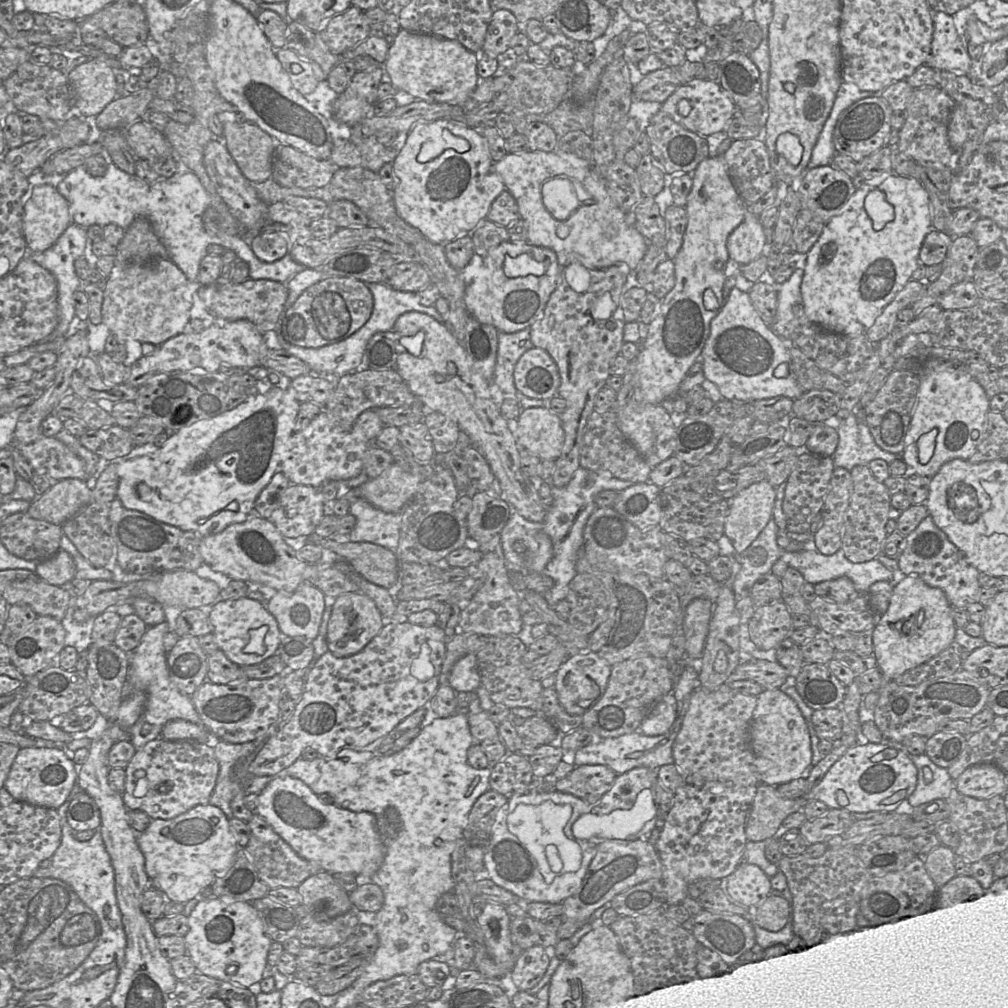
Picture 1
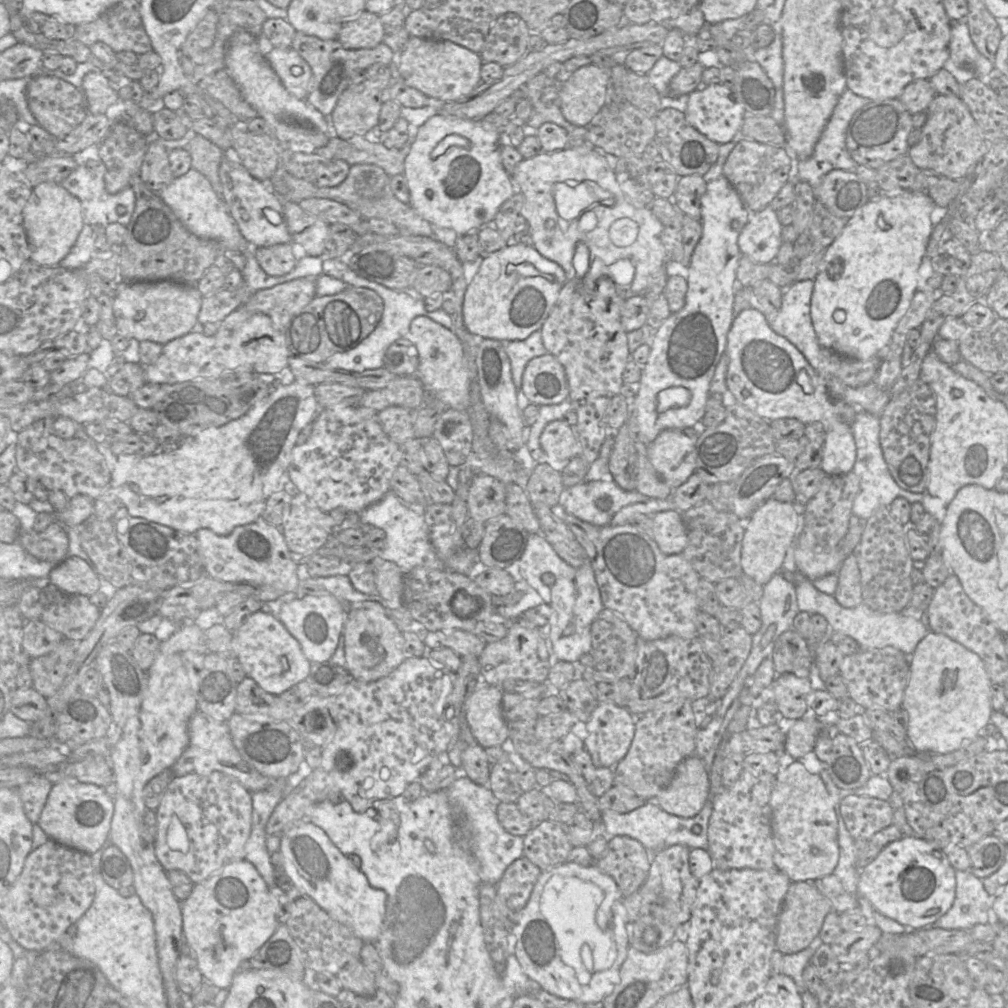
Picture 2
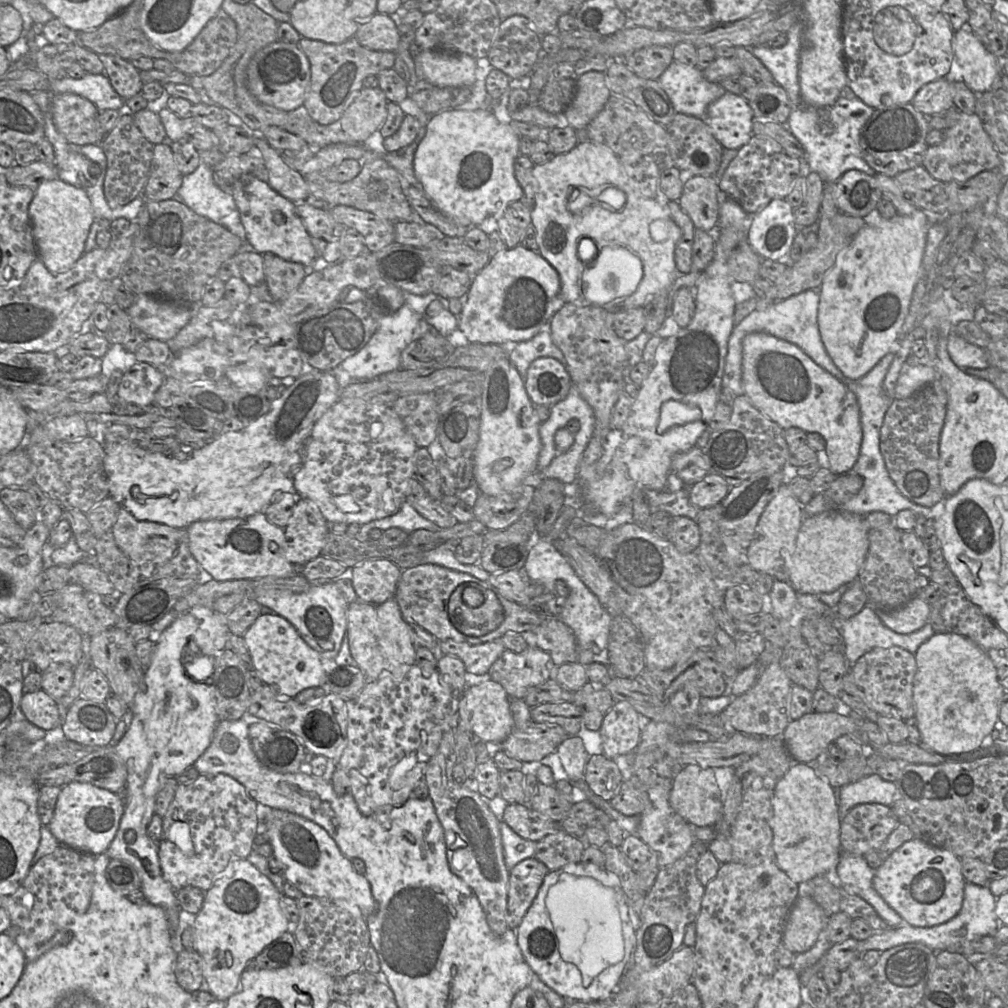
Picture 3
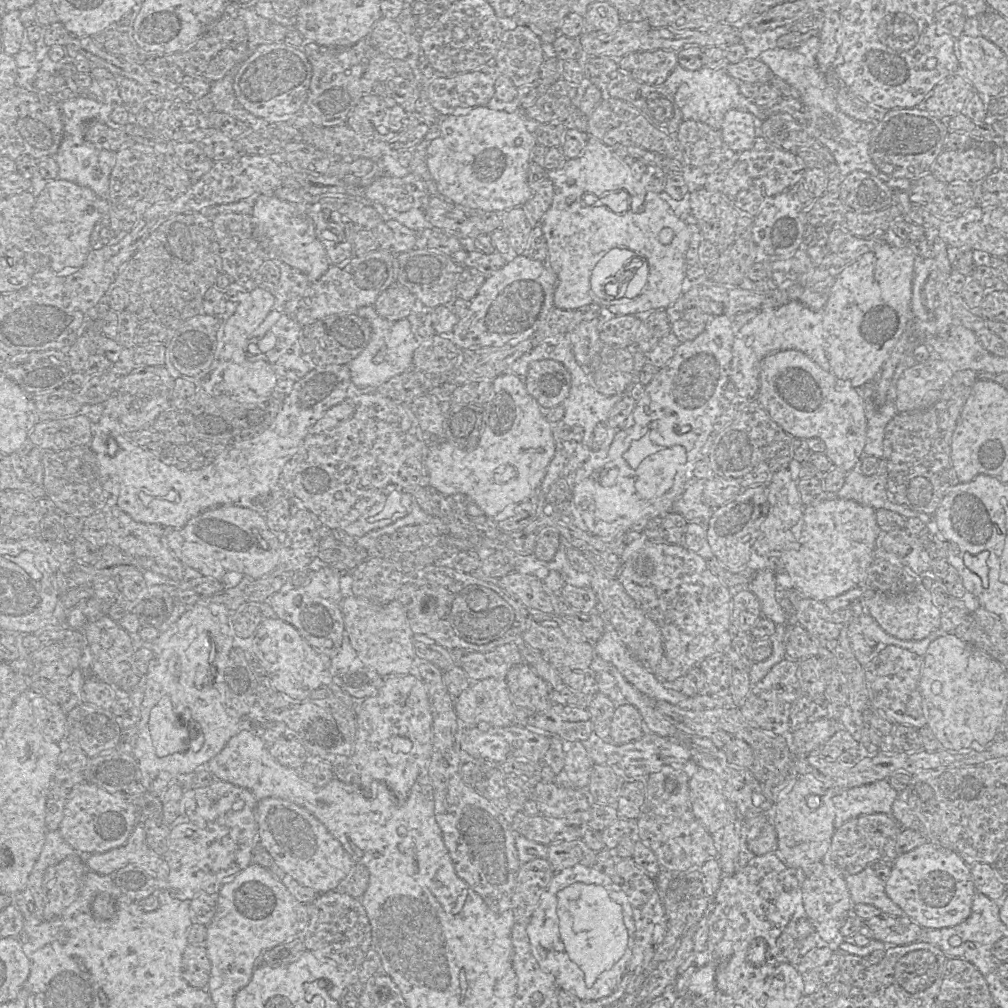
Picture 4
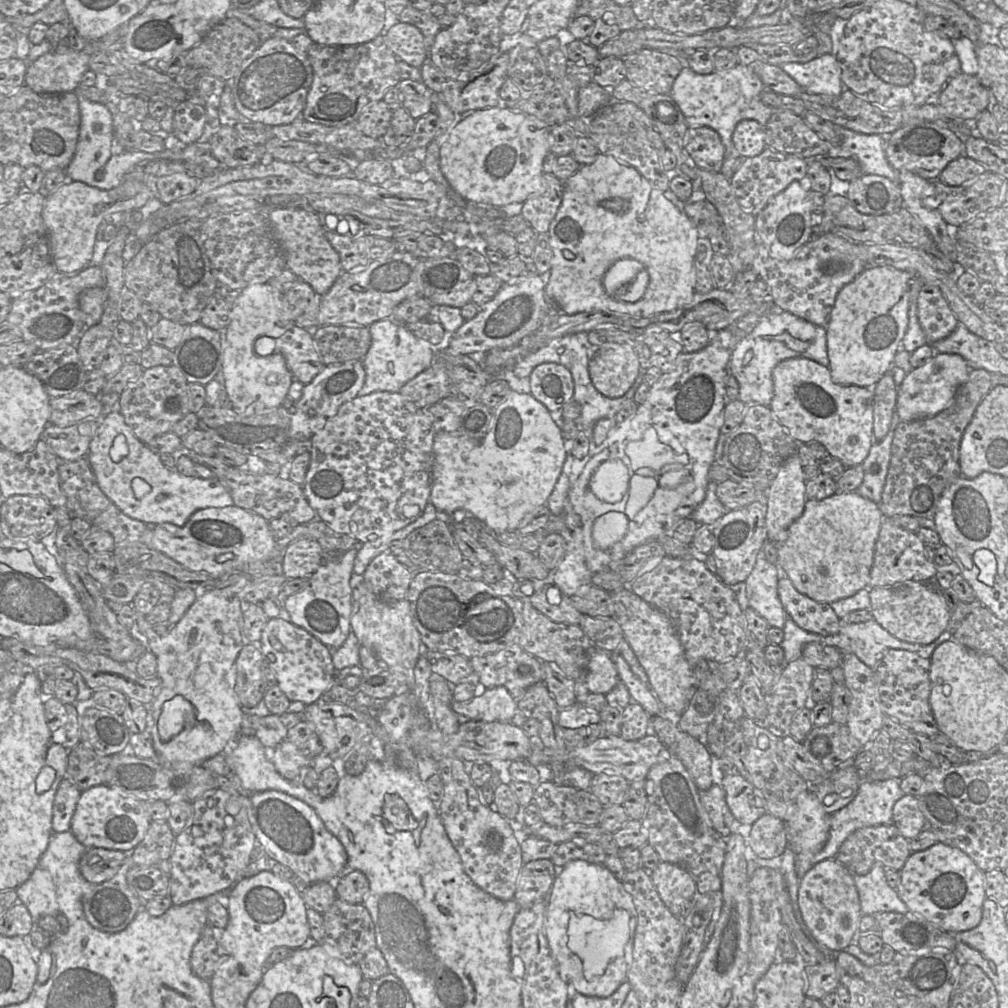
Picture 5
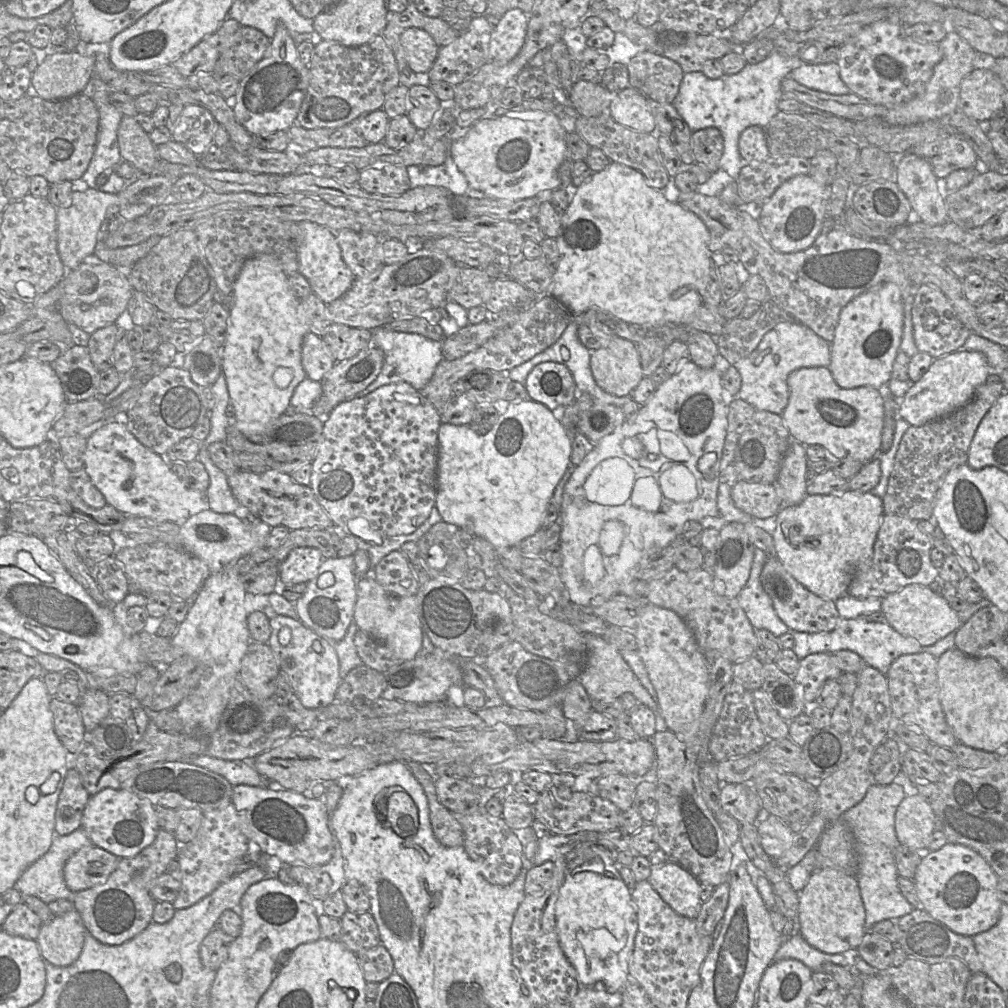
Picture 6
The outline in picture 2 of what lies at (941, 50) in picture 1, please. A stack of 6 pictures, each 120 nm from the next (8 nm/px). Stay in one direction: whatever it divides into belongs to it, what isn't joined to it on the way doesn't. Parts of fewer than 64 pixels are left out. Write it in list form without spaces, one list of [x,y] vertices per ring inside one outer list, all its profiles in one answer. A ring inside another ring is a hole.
[[[951,21],[949,60],[979,80],[993,69],[993,62],[979,53],[973,44],[965,21]]]

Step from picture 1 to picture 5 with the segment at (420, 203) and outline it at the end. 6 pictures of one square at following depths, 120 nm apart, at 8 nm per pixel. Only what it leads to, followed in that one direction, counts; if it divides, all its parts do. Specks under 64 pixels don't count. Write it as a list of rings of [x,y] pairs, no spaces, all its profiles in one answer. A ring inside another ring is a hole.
[[[489,107],[455,115],[452,129],[440,147],[440,170],[466,201],[505,206],[544,193],[543,160],[550,151],[550,126],[533,115],[510,108]]]

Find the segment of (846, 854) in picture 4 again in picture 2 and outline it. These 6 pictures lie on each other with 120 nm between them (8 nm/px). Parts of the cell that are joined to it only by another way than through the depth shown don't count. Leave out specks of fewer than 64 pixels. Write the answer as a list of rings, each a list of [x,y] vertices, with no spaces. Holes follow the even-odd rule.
[[[847,795],[840,800],[840,813],[854,840],[869,840],[875,833],[892,825],[894,809],[888,801]]]

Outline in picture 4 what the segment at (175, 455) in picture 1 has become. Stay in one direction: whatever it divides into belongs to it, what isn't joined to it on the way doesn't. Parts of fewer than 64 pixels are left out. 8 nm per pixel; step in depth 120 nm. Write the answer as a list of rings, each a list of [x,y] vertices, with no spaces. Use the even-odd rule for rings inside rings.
[[[348,365],[315,367],[295,381],[275,420],[264,432],[247,440],[222,444],[225,449],[214,460],[209,460],[207,466],[197,470],[180,470],[175,465],[166,464],[148,448],[140,447],[128,440],[120,420],[115,415],[105,414],[105,411],[100,422],[94,426],[94,437],[90,448],[98,465],[103,490],[111,504],[115,504],[136,522],[156,524],[167,529],[180,529],[189,520],[213,507],[233,504],[253,506],[256,497],[268,493],[278,483],[295,508],[294,482],[288,483],[282,480],[282,471],[287,462],[302,447],[312,426],[329,409],[343,402],[352,392],[353,383]]]

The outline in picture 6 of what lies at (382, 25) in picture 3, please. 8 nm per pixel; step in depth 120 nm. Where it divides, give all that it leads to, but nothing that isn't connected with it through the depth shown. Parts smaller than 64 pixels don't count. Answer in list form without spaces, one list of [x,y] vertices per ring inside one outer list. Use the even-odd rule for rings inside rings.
[[[409,27],[401,34],[400,42],[411,69],[419,74],[427,74],[440,48],[432,36],[424,29]]]

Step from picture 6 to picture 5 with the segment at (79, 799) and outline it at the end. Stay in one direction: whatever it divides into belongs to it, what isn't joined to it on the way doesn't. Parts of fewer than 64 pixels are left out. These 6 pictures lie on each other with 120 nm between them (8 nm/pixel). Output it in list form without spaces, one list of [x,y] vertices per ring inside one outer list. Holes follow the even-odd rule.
[[[67,778],[58,786],[52,808],[52,830],[66,832],[70,830],[71,819],[76,809],[81,791]]]

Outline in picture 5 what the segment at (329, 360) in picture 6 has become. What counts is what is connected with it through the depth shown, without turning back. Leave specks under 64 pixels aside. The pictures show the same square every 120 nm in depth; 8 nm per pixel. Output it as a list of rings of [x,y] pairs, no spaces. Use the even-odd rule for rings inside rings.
[[[294,325],[276,339],[275,352],[281,353],[295,380],[310,383],[324,368],[312,330]]]

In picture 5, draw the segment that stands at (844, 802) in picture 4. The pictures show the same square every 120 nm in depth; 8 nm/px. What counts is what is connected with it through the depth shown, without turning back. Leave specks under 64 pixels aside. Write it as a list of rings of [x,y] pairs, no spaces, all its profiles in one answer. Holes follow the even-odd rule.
[[[901,779],[879,781],[863,780],[855,798],[848,805],[831,815],[829,838],[825,846],[816,854],[800,853],[796,855],[795,871],[797,877],[802,879],[815,864],[823,860],[835,859],[842,843],[857,829],[893,823],[894,805],[905,795],[900,787],[900,780]]]

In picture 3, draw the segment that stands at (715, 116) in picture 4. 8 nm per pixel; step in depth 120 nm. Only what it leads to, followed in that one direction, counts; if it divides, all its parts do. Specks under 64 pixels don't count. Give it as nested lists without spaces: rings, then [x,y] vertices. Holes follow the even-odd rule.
[[[673,60],[657,80],[676,113],[704,119],[708,106],[725,94],[720,83],[710,82],[696,66]]]

